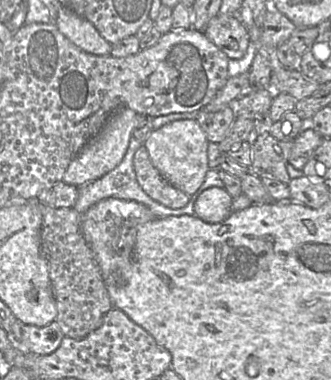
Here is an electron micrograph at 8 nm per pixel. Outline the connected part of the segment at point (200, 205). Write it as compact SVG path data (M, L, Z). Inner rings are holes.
M209 187L198 196L195 215L207 223L224 221L232 212L233 198L225 187Z

